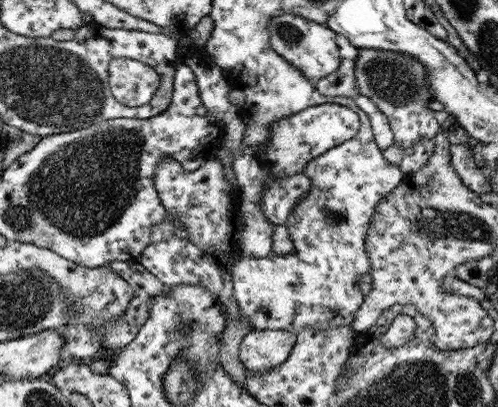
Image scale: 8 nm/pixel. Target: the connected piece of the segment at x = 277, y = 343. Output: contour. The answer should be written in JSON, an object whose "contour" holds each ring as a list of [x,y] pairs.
{"contour":[[[251,330],[243,336],[239,359],[247,372],[265,373],[291,355],[296,334],[287,330]]]}

